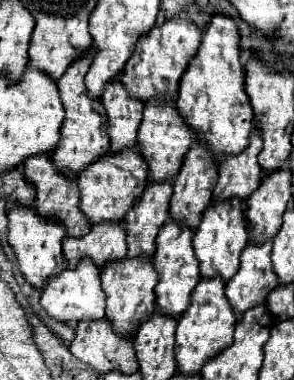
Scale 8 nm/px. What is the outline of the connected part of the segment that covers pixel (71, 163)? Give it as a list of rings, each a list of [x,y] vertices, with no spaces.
[[[90,48],[82,58],[78,58],[74,64],[70,64],[70,68],[58,80],[60,100],[64,104],[66,118],[64,118],[64,124],[62,124],[62,130],[60,130],[62,140],[52,154],[52,162],[58,168],[58,172],[62,172],[66,176],[80,174],[84,168],[88,168],[100,156],[104,156],[108,152],[108,146],[110,146],[110,140],[108,140],[108,134],[106,134],[106,110],[104,110],[100,100],[88,98],[88,92],[86,92],[86,86],[84,86],[84,76],[90,68],[92,58],[94,58],[94,48]]]

